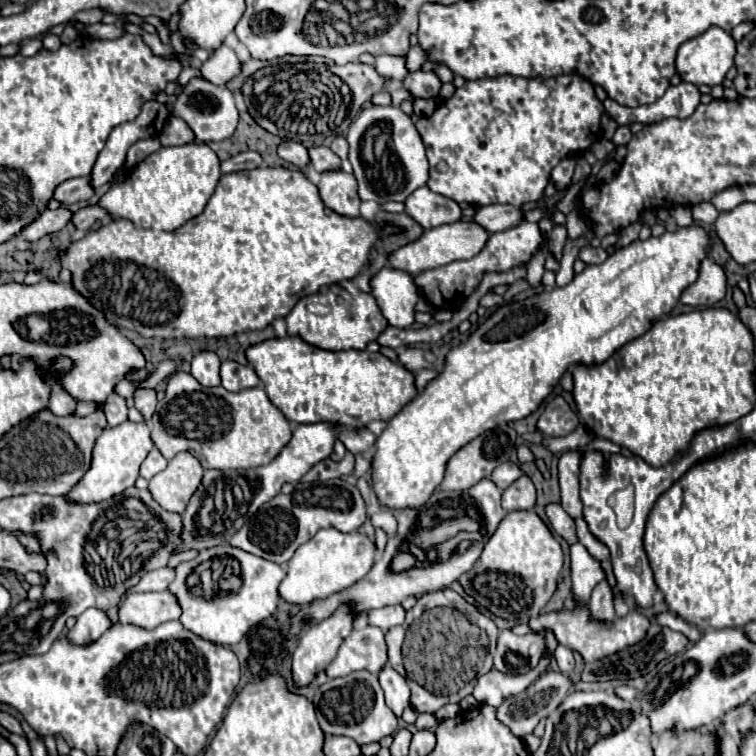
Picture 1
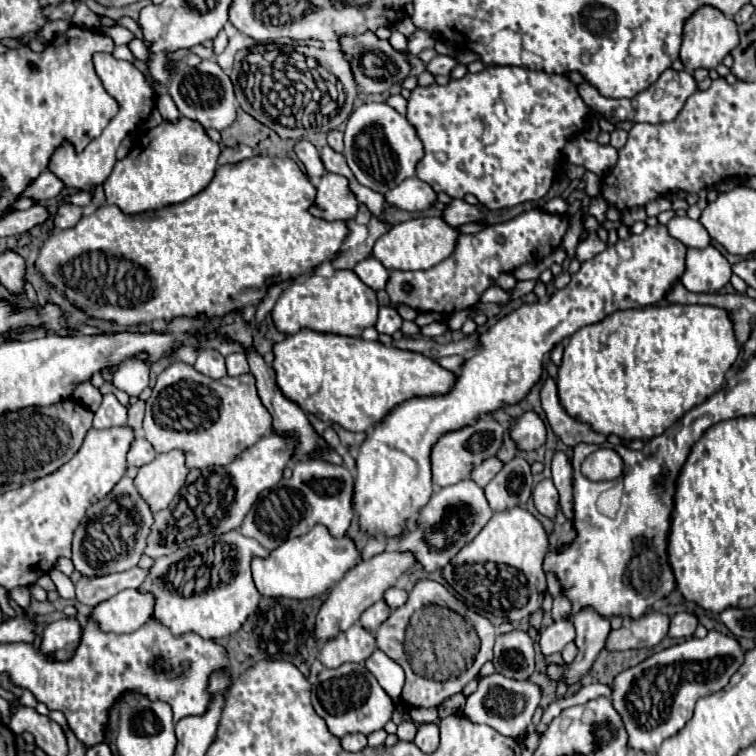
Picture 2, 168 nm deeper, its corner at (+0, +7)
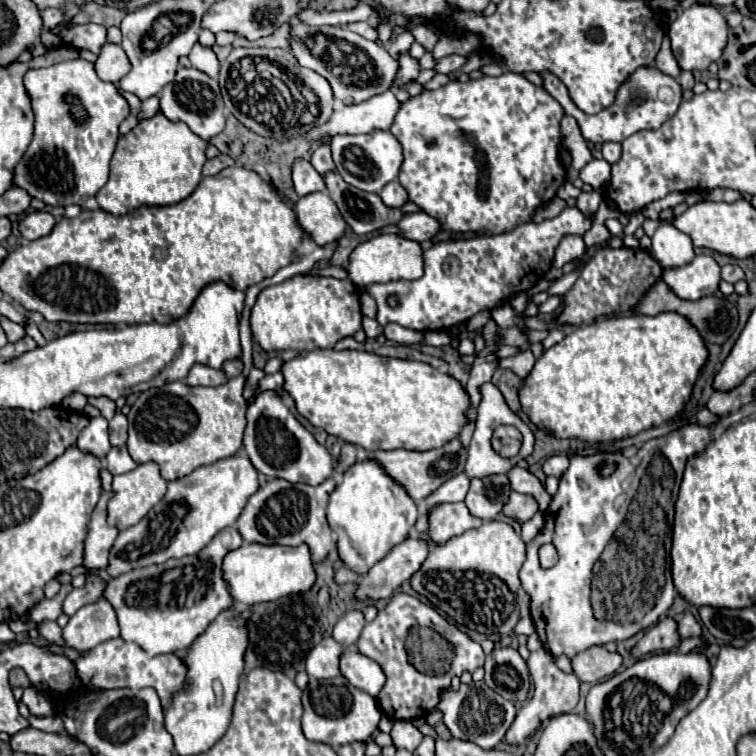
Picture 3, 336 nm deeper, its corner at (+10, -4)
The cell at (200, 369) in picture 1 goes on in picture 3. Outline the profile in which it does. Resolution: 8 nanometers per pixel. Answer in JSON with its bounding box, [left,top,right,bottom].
[185,365,227,387]

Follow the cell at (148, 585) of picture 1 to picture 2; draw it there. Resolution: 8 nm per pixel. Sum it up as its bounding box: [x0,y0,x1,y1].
[75,568,149,606]

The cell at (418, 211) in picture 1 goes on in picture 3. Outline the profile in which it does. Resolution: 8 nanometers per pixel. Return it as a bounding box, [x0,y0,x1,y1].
[379,181,407,207]

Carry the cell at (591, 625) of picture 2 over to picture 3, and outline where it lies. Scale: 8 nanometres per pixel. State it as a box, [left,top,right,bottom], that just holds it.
[505,648,580,745]

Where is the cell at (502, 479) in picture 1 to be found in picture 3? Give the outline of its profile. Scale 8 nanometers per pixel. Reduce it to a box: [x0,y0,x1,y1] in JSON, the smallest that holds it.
[423,473,469,509]

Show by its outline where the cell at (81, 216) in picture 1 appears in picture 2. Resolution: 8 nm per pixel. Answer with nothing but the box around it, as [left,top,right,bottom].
[55,204,83,228]

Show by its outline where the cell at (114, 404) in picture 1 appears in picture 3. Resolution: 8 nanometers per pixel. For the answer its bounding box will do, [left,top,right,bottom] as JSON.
[77,417,109,459]

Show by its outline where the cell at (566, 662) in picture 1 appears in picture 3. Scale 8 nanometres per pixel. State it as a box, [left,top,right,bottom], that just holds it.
[571,646,623,683]

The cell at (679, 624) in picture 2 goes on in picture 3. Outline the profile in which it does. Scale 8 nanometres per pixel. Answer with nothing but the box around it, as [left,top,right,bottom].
[679,613,701,639]

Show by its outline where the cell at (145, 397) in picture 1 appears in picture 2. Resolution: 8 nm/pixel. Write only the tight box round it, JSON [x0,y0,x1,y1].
[127,400,145,430]

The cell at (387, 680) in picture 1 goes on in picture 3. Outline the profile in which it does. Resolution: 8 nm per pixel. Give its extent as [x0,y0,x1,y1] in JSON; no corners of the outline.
[339,647,385,695]

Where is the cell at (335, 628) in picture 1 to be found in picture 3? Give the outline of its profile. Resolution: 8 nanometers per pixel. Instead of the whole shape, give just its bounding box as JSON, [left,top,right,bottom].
[357,537,429,599]

